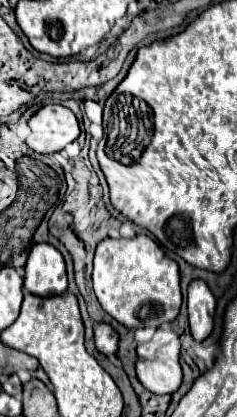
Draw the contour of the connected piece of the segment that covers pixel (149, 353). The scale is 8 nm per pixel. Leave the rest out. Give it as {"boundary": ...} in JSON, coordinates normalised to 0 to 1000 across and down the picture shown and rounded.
{"boundary":[[[667,789],[624,823],[582,827],[574,894],[591,918],[667,947],[759,928],[759,813],[726,789]]]}

